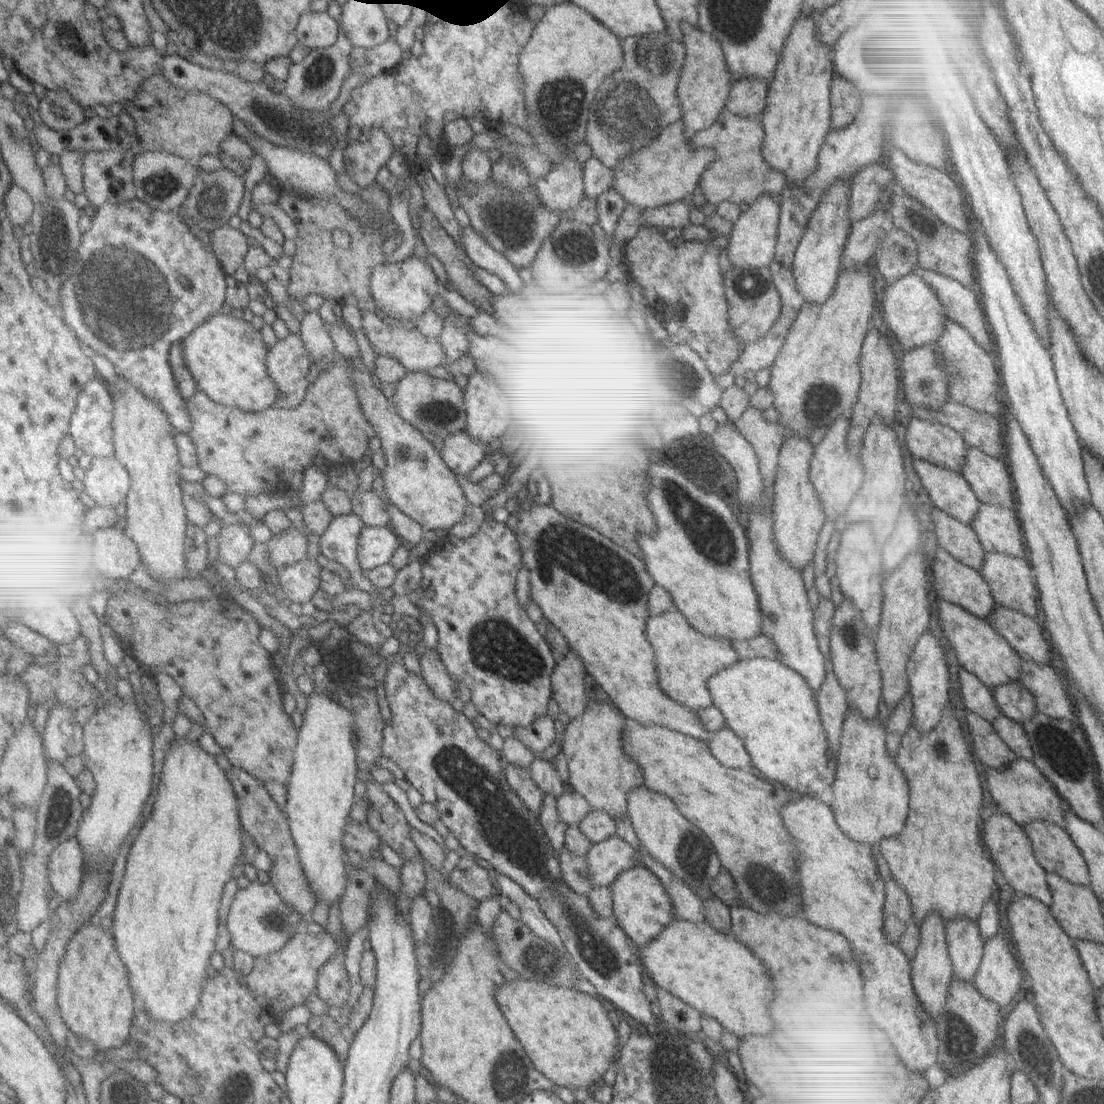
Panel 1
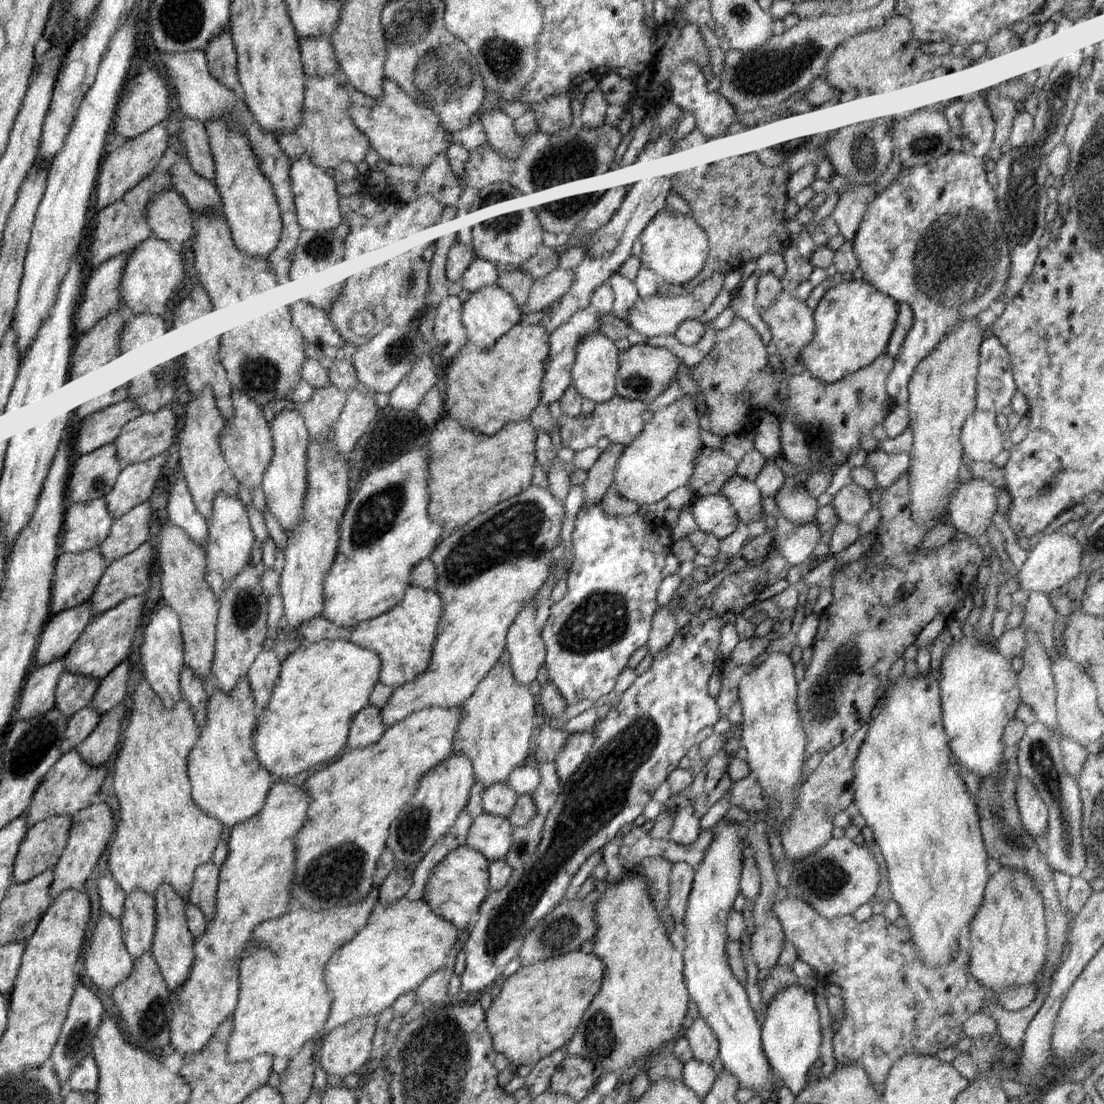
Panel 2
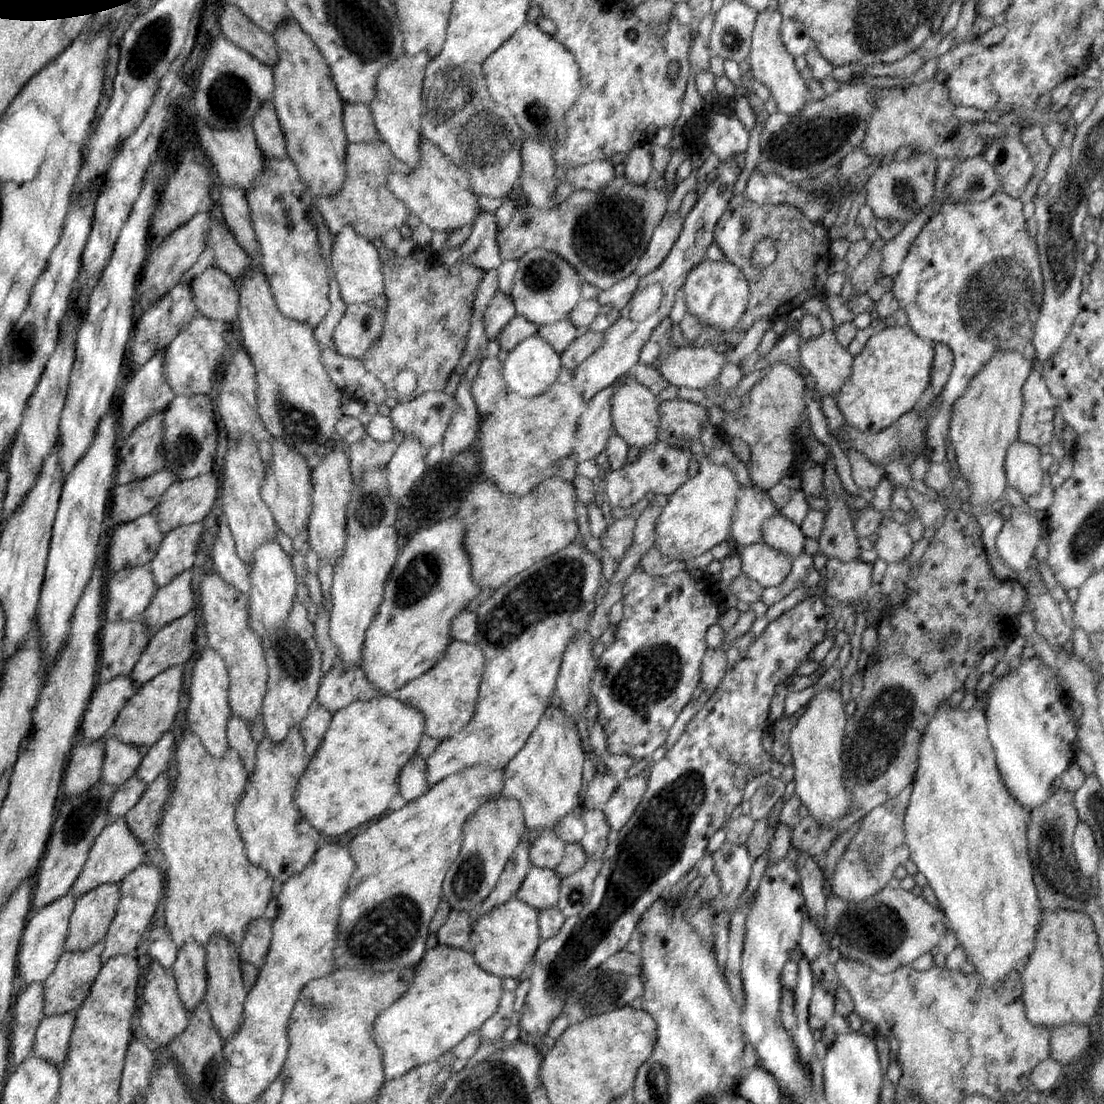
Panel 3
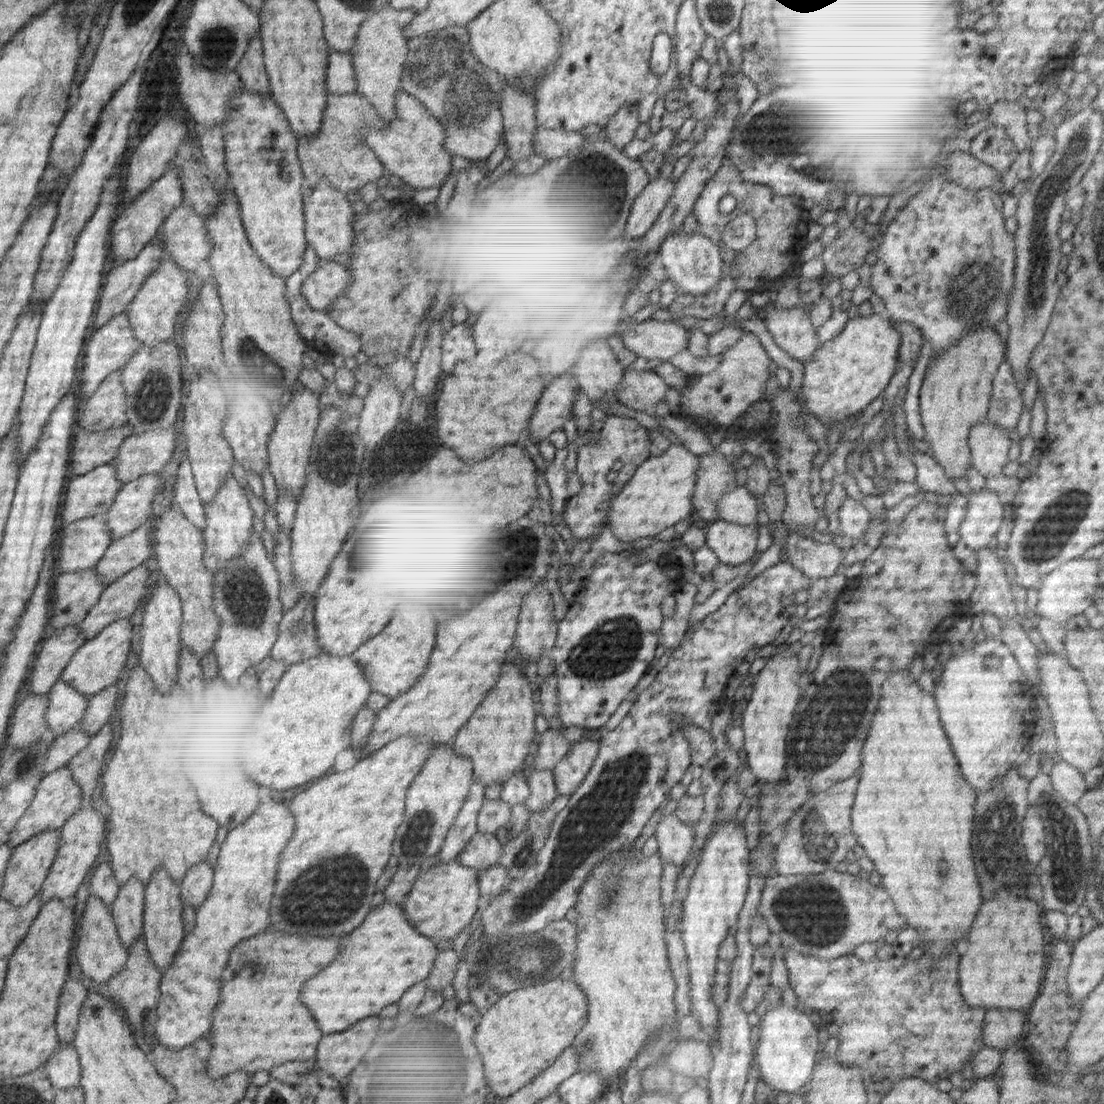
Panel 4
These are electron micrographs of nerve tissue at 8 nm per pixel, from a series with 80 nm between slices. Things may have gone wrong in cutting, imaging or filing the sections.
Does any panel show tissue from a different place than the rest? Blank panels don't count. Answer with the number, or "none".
none

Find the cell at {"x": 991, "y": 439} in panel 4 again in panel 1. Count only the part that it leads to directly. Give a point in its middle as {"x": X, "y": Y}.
{"x": 106, "y": 483}

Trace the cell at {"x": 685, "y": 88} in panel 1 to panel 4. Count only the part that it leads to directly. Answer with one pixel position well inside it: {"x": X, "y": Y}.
{"x": 380, "y": 50}

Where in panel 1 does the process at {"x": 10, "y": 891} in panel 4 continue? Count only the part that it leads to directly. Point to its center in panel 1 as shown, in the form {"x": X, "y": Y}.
{"x": 1056, "y": 854}

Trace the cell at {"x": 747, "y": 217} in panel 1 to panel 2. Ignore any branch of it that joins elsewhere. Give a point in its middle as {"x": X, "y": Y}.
{"x": 315, "y": 193}

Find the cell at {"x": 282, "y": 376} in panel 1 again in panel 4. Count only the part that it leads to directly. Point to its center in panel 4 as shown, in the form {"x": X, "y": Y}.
{"x": 791, "y": 330}

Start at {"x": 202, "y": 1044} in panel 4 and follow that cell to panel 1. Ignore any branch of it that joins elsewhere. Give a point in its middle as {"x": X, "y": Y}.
{"x": 891, "y": 1095}

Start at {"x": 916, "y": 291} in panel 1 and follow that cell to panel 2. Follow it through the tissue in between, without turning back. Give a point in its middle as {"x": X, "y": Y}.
{"x": 153, "y": 273}

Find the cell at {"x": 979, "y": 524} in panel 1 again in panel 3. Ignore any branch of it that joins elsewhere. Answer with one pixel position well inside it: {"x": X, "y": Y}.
{"x": 127, "y": 593}

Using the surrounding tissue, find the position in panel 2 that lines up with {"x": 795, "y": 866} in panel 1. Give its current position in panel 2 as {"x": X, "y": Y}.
{"x": 310, "y": 850}

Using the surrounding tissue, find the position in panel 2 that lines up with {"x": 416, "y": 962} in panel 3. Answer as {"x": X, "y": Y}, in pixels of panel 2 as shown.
{"x": 360, "y": 910}

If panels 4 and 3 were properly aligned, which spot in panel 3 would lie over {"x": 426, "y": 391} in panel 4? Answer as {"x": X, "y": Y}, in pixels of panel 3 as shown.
{"x": 455, "y": 429}

